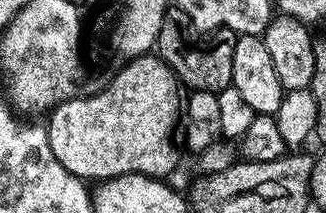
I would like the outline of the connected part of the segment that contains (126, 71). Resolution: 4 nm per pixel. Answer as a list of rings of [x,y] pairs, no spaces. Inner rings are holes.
[[[147,55],[136,58],[135,61],[129,62],[123,67],[121,71],[110,81],[106,88],[102,89],[99,93],[93,94],[90,97],[77,97],[71,101],[60,103],[49,114],[50,121],[46,125],[46,134],[48,135],[48,143],[52,147],[52,155],[56,155],[56,159],[60,163],[64,163],[64,167],[72,175],[82,178],[87,183],[106,183],[115,177],[123,177],[129,173],[139,173],[145,177],[153,177],[155,179],[169,178],[169,173],[173,171],[178,165],[178,149],[174,146],[174,128],[179,128],[180,125],[180,110],[183,108],[184,101],[180,96],[178,98],[178,85],[180,89],[180,77],[173,73],[160,58],[154,57],[155,55]]]

